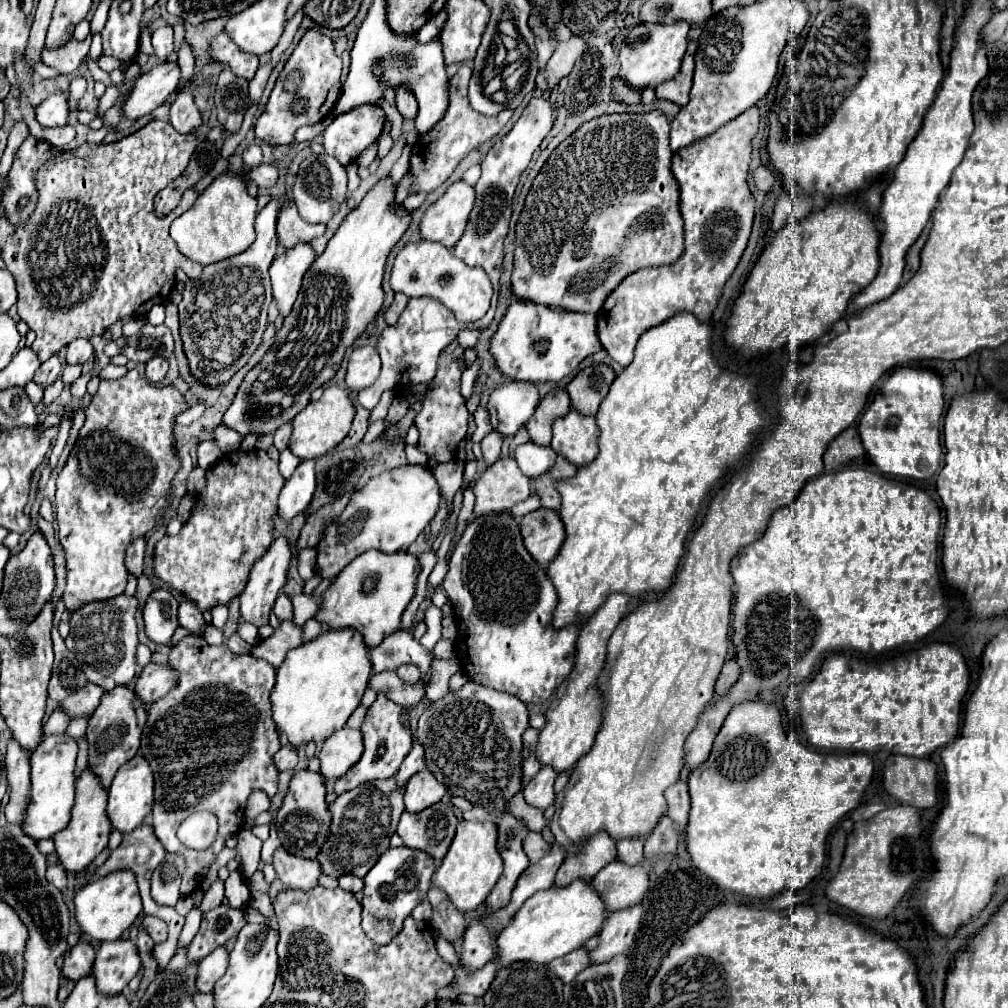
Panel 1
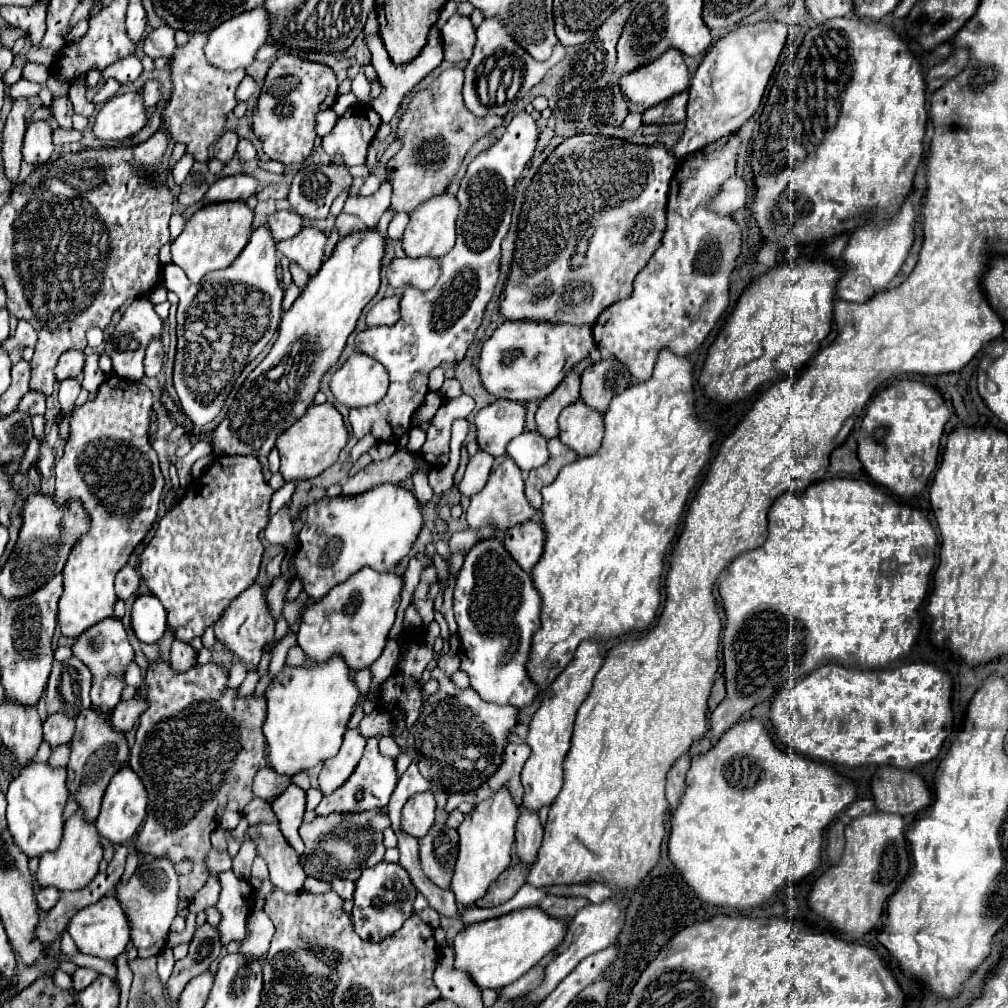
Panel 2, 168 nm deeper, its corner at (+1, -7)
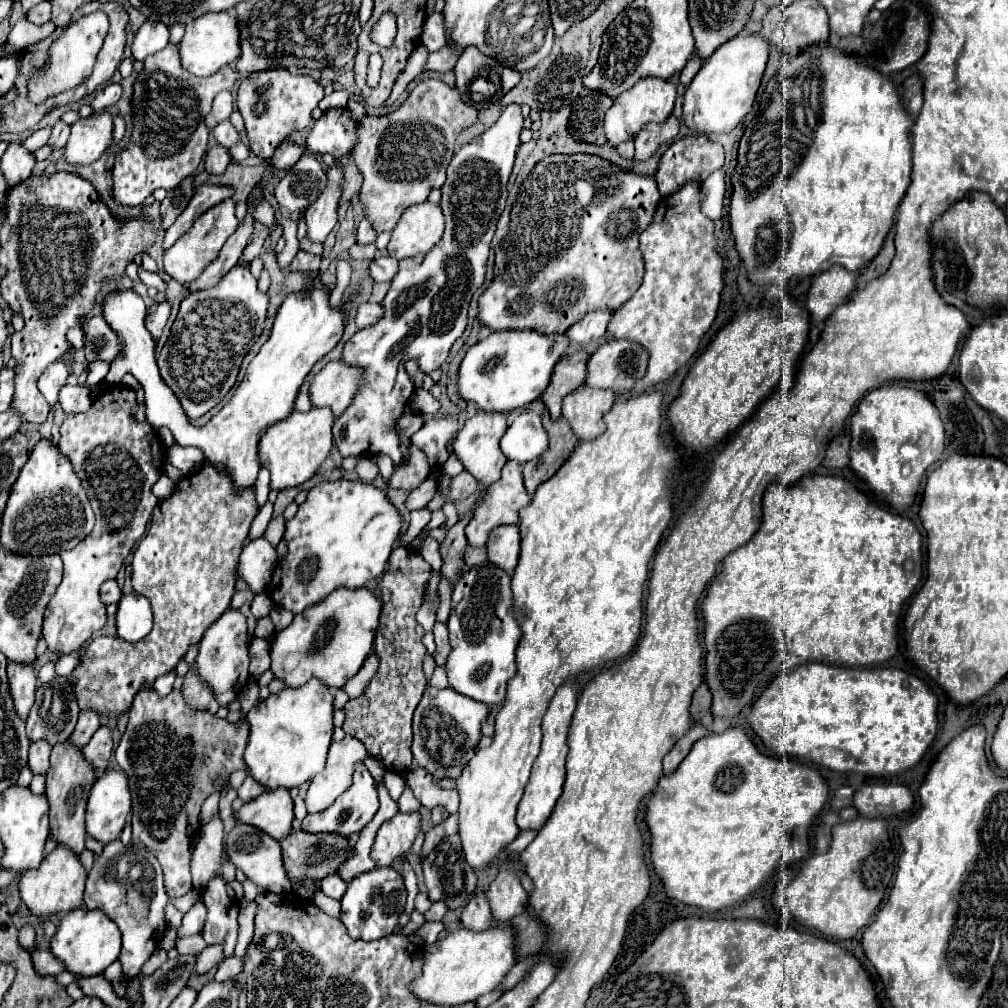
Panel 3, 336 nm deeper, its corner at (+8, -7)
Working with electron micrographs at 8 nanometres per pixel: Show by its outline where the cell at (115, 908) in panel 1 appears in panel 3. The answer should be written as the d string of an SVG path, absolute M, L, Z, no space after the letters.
M76 909L62 915L60 925L50 941L52 955L64 963L64 969L76 977L92 977L102 973L120 955L120 931L102 911Z

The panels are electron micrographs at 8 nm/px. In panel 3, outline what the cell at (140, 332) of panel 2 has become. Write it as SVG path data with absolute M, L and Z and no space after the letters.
M84 317L84 321L80 321L80 329L84 331L86 337L86 361L114 361L120 353L120 343L116 333L110 329L110 325L104 321L104 317Z

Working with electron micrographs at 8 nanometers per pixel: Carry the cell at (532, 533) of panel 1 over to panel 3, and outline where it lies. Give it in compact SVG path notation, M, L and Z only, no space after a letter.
M516 525L508 527L496 527L486 543L486 555L492 565L504 569L506 573L512 573L518 565L518 553L520 553L520 533Z

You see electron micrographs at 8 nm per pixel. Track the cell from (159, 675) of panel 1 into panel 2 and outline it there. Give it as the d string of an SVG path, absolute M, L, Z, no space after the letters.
M135 695L133 699L121 701L111 713L113 729L121 731L121 733L127 733L135 725L135 721L139 719L139 715L143 715L147 705L149 705L149 701L143 695Z

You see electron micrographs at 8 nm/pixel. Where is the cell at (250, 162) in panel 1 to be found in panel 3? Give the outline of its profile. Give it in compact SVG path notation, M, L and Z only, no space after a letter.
M226 119L226 121L220 121L216 127L214 127L214 137L216 137L216 141L220 143L220 145L224 145L224 147L232 147L234 143L238 143L240 141L240 135L236 133L236 129L234 129L234 125L230 123L230 119Z

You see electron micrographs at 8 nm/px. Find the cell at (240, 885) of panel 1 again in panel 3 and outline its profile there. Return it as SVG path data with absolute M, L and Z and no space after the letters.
M212 877L212 881L208 881L202 893L202 903L208 909L202 937L208 945L222 945L226 959L234 953L236 947L238 903L228 895L226 881L222 877Z

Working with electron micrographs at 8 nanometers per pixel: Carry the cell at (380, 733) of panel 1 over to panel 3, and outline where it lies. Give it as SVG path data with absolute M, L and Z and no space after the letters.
M364 765L356 767L354 773L354 783L348 791L344 791L336 803L332 807L328 807L322 813L314 813L314 815L306 815L302 821L302 831L306 833L334 833L340 837L352 837L354 833L358 833L378 811L378 793L374 787L374 779L370 775L370 771Z

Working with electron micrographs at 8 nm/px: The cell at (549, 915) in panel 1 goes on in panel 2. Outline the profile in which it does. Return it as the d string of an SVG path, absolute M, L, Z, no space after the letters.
M525 907L495 919L471 923L455 937L455 967L471 973L481 989L503 989L533 969L545 955L553 953L563 943L565 933L567 921L559 921L539 907Z

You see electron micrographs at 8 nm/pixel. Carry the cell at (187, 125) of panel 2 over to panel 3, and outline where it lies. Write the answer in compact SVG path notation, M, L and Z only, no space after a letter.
M168 45L162 51L154 53L152 57L144 59L144 69L138 73L134 91L132 91L134 127L132 127L126 147L116 155L114 169L112 169L112 181L114 181L112 195L118 203L140 205L154 189L158 187L164 187L166 191L174 189L182 179L190 177L196 171L208 147L208 129L204 125L204 117L210 113L214 97L224 89L232 89L234 81L236 81L236 73L230 67L218 69L210 77L194 77L192 73L184 71L180 63L178 47L174 45Z

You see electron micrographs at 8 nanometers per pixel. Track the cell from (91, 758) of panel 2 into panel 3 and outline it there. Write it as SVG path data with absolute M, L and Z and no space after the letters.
M68 741L54 745L50 757L50 769L46 773L46 799L50 805L50 837L56 841L56 845L70 849L74 855L80 855L84 851L84 837L86 837L84 811L94 781L96 773L92 765L84 761L82 751L78 751Z

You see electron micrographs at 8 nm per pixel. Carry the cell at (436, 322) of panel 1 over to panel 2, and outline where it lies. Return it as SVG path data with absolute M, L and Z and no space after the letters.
M521 111L513 117L503 137L487 151L477 155L469 165L457 199L461 203L457 219L457 243L441 259L441 277L431 291L405 289L401 297L401 319L391 327L373 327L357 335L357 345L363 353L377 359L389 373L387 395L369 407L355 407L349 413L353 433L361 439L373 433L377 441L397 441L407 429L415 409L423 405L429 391L429 371L441 363L463 361L469 345L475 339L485 313L485 305L493 297L499 279L501 239L507 235L513 211L513 185L527 161L533 157L539 129L535 119Z

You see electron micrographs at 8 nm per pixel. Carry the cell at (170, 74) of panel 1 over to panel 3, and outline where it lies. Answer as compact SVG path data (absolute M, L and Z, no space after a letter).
M94 113L70 127L70 137L64 147L64 159L70 165L90 165L110 147L112 115Z

